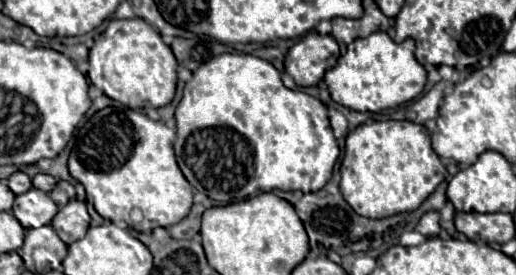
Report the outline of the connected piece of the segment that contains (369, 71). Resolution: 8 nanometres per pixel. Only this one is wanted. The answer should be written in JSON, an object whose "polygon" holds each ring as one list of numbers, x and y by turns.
{"polygon":[[373,32,367,38,355,40,347,46,347,52,339,58,337,66,325,74,325,84,331,98,341,106,359,112,381,112,413,100,423,92,427,80,427,72,415,60,413,50,413,40,395,44,387,32]]}

